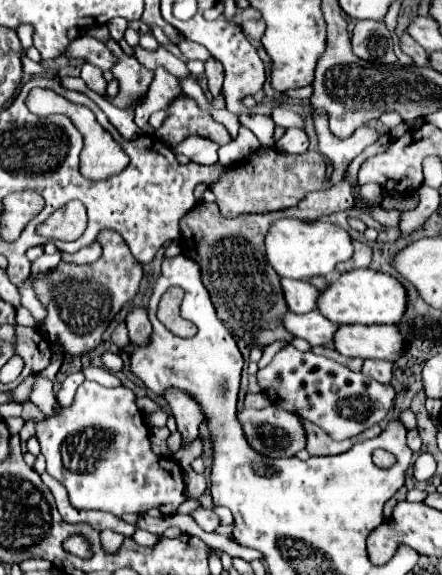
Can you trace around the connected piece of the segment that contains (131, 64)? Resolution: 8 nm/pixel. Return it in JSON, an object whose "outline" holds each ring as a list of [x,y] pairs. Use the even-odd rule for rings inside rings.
{"outline":[[[110,39],[106,45],[118,57],[118,63],[114,65],[112,73],[120,83],[120,93],[116,97],[110,97],[110,103],[120,109],[134,111],[146,97],[144,93],[148,91],[148,87],[154,79],[154,71],[140,65],[138,59],[124,55],[124,51],[120,49],[120,45],[114,39]]]}

